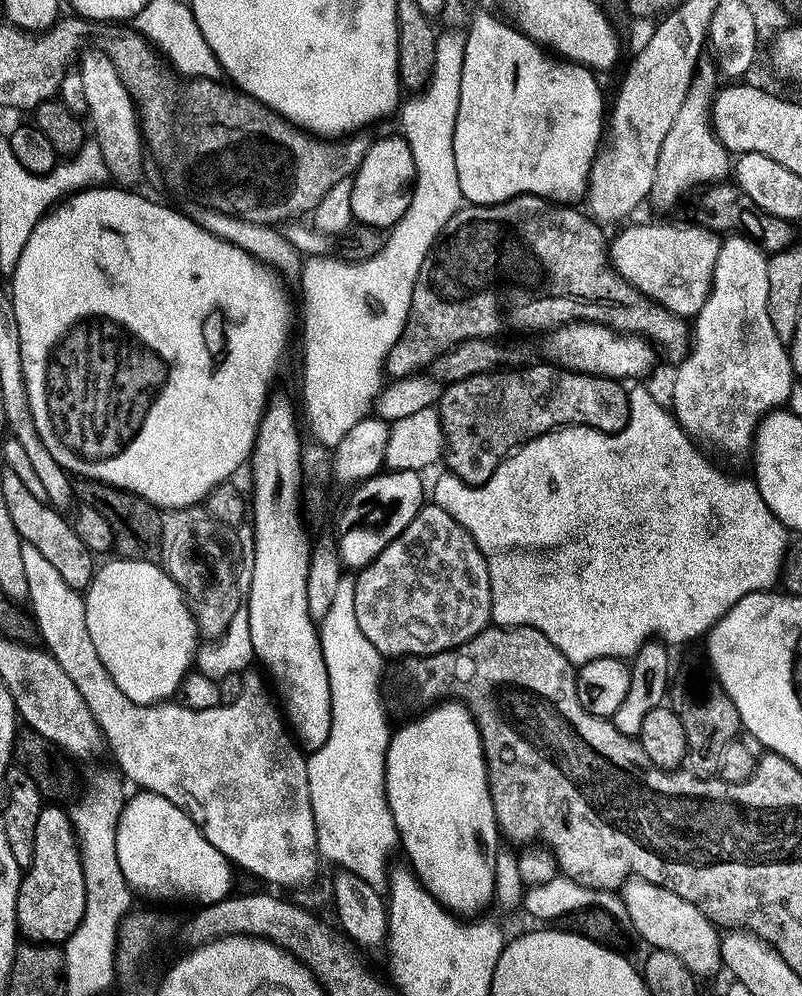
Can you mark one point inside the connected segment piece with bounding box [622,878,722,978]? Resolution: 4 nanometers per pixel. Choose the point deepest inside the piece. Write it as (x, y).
(666, 922)

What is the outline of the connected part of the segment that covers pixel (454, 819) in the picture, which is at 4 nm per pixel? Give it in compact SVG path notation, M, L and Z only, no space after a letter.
M440 702L427 709L423 714L417 715L409 724L404 724L400 729L391 733L386 750L386 762L384 763L384 785L386 786L386 798L394 818L396 835L399 847L404 848L408 855L411 871L414 873L420 885L423 886L434 899L453 914L476 914L479 908L484 908L494 900L496 887L494 886L494 866L496 865L496 853L502 837L496 826L496 815L488 789L488 767L484 764L484 744L480 740L480 732L467 708L459 702Z

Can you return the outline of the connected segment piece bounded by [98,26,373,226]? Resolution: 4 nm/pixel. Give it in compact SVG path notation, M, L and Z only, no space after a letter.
M128 26L109 28L112 28L109 32L101 34L98 44L113 60L135 100L142 121L143 143L151 159L153 156L164 167L164 176L170 183L185 184L200 199L197 201L201 205L246 222L280 226L307 217L334 185L342 182L342 178L355 176L358 166L362 166L362 158L366 158L366 150L373 142L367 131L343 138L325 138L306 132L239 88L220 80L189 79L185 83L188 85L180 88L181 81L146 37Z

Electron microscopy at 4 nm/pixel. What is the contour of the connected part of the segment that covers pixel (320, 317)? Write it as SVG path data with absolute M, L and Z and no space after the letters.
M441 31L436 38L436 49L434 50L434 70L432 71L432 77L428 80L427 84L424 85L423 88L419 89L415 94L409 95L412 96L403 101L399 105L398 108L398 117L400 116L400 128L399 131L402 133L404 140L410 146L410 150L414 154L414 166L416 167L416 183L412 186L412 197L410 198L410 206L406 210L406 214L404 217L398 221L396 224L392 225L390 229L390 235L387 239L383 241L380 252L374 254L373 257L370 257L369 260L362 260L359 262L349 262L347 259L344 260L331 260L331 255L325 254L322 256L309 256L307 259L303 261L302 267L298 273L298 281L300 280L300 292L304 295L304 408L302 404L302 416L308 419L308 424L312 427L312 432L316 435L316 440L320 444L325 444L328 450L334 449L338 442L341 442L342 438L345 437L346 432L348 430L353 429L354 424L358 422L360 419L367 417L370 412L370 405L375 401L376 397L379 395L382 389L382 381L380 382L380 372L382 376L382 369L385 367L388 352L394 346L394 342L398 342L398 338L402 334L402 330L404 329L404 323L406 322L406 318L408 317L408 311L410 310L410 302L412 301L412 291L414 290L414 282L418 278L418 274L420 273L420 267L422 266L422 262L425 258L428 257L428 251L432 249L432 245L436 243L437 240L440 239L440 231L444 229L446 226L446 222L450 222L450 218L454 218L454 214L460 211L462 207L462 201L464 200L464 195L462 194L462 190L458 186L458 166L454 166L454 126L456 125L456 119L458 118L458 102L460 101L460 95L462 94L462 62L464 61L464 37L465 33L463 31L460 32L444 32Z

